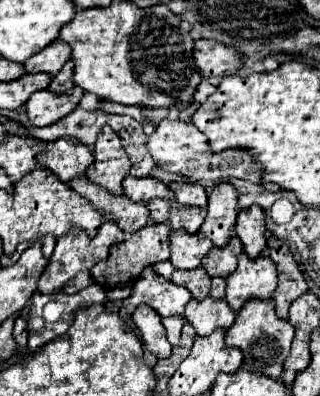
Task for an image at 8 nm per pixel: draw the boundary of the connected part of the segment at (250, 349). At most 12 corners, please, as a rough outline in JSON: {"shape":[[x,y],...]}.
{"shape":[[251,299],[227,329],[245,369],[281,377],[293,325]]}

